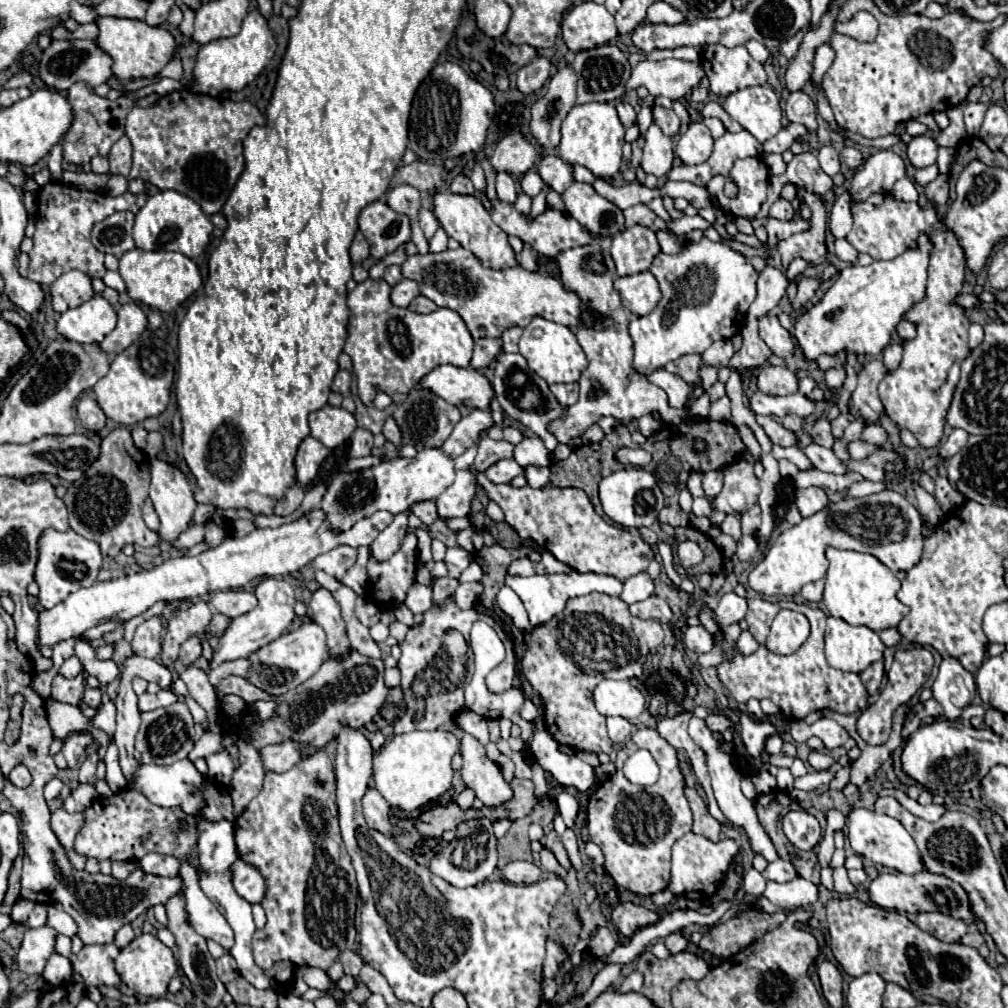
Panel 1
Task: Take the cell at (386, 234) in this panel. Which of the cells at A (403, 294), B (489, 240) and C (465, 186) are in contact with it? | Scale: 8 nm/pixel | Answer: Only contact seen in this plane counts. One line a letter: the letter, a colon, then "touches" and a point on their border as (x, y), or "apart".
A: apart
B: apart
C: apart

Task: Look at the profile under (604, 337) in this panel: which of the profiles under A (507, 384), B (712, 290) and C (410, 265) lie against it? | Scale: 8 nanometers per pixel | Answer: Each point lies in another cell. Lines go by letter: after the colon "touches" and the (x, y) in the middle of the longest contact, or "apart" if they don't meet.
A: touches (551, 422)
B: touches (633, 350)
C: touches (579, 300)

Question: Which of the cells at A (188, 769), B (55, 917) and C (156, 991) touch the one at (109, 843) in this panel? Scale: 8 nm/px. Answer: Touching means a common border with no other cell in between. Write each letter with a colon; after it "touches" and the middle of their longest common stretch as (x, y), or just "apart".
A: touches (159, 805)
B: apart
C: apart

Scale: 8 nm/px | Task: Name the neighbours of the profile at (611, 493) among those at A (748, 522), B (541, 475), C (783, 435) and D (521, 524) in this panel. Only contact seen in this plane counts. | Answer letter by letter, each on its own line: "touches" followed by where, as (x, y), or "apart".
A: apart
B: apart
C: apart
D: touches (621, 525)

